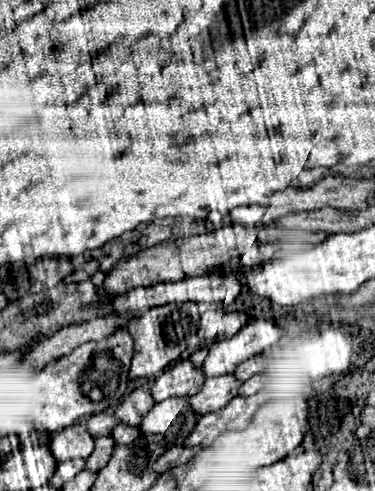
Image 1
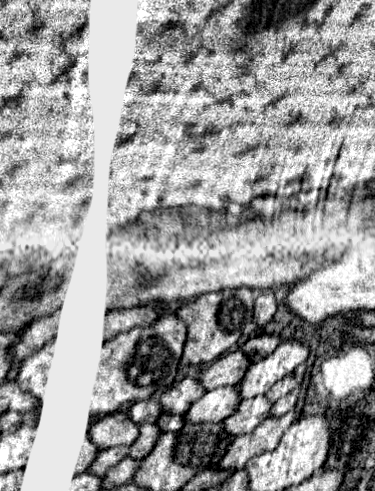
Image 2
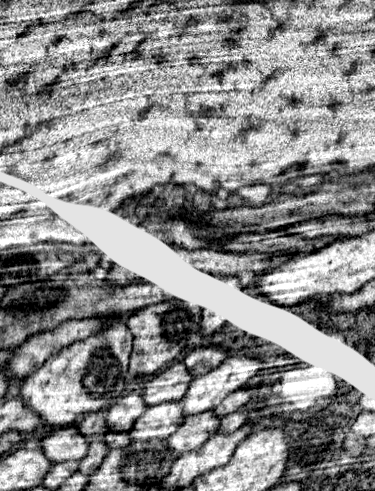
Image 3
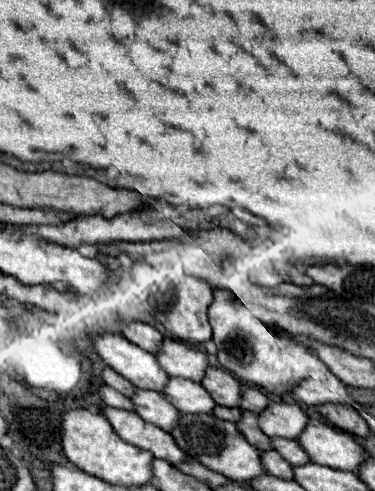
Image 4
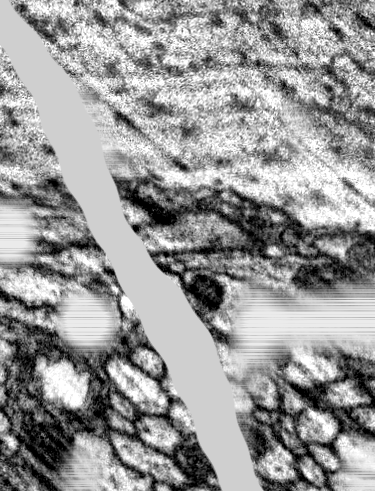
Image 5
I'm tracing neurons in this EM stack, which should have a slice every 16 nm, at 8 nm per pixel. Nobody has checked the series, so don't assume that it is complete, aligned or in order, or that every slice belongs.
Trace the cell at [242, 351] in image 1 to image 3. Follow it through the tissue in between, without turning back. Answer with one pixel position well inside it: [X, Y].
[206, 392]

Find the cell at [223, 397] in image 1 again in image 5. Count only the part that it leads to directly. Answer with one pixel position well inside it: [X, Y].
[152, 430]

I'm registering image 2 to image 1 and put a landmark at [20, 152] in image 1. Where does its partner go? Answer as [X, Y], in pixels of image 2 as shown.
[2, 135]

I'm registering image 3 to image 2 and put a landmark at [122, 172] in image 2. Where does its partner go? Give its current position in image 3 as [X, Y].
[141, 147]

